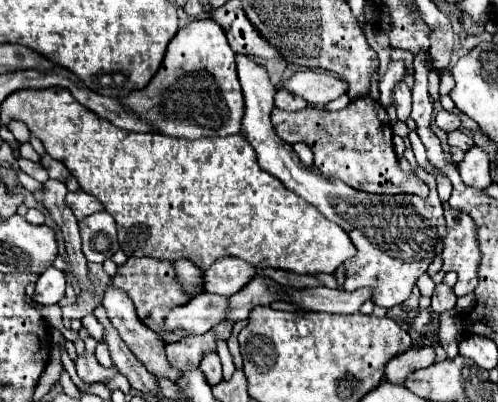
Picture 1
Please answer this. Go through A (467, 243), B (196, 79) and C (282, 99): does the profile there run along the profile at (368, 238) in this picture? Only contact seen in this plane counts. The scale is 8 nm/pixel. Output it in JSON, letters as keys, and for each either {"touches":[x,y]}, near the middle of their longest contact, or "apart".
{"A":{"touches":[446,232]},"B":{"touches":[241,91]},"C":{"touches":[273,98]}}

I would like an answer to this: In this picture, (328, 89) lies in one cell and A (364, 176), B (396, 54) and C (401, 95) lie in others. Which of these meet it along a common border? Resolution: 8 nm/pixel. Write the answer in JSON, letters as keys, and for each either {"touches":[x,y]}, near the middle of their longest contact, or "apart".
{"A":{"touches":[316,106]},"B":"apart","C":"apart"}

